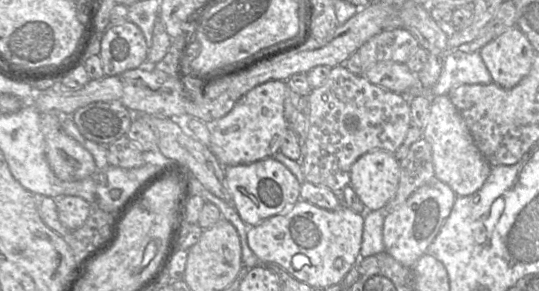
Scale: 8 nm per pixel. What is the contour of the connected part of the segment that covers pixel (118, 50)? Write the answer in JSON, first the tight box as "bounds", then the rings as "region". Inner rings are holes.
{"bounds":[99,21,147,76],"region":[[[131,21],[109,26],[102,34],[99,56],[105,76],[137,69],[147,60],[147,53],[144,35]]]}

